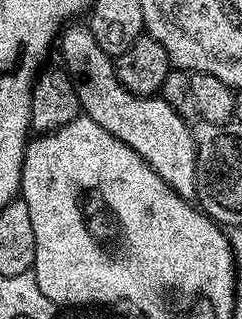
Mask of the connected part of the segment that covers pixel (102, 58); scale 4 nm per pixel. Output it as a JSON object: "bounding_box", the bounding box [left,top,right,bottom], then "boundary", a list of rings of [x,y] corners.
{"bounding_box":[59,24,197,198],"boundary":[[[70,24],[60,34],[59,49],[61,45],[63,65],[73,76],[82,114],[127,143],[180,197],[192,198],[197,192],[197,139],[190,122],[183,120],[161,96],[139,97],[130,91],[117,77],[114,58],[95,43],[88,24],[77,24]]]}

